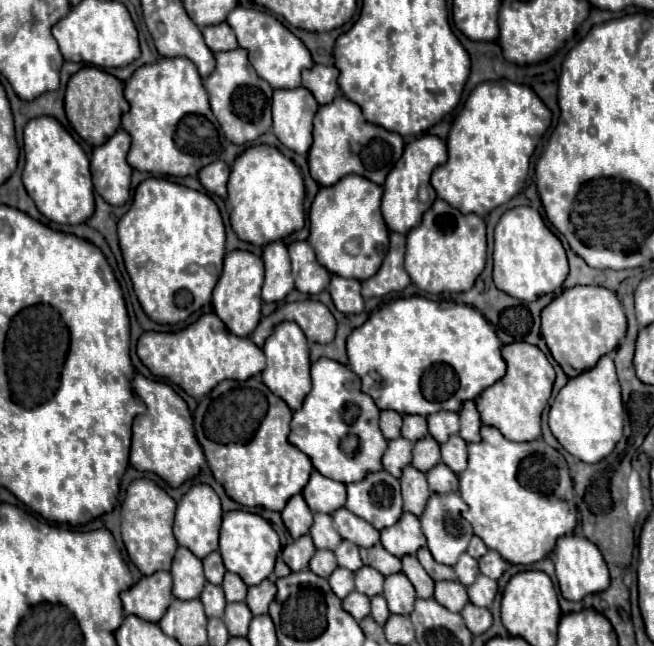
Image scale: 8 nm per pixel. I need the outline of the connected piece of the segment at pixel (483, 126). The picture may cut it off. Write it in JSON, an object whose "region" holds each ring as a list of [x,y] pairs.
{"region":[[[508,80],[478,84],[468,96],[462,112],[458,114],[458,118],[450,128],[446,140],[448,162],[432,172],[432,186],[436,194],[452,208],[456,208],[460,214],[478,214],[484,218],[500,204],[512,200],[524,188],[530,156],[536,144],[540,142],[540,138],[544,136],[544,132],[548,130],[548,126],[550,126],[550,110],[544,106],[544,102],[536,96],[532,88]]]}

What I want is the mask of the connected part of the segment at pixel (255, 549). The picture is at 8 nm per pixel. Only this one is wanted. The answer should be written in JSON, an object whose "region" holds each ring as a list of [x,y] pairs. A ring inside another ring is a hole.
{"region":[[[232,510],[224,514],[220,526],[218,552],[228,572],[238,574],[246,586],[256,586],[262,580],[270,578],[270,574],[274,572],[274,564],[280,552],[280,538],[262,516],[242,510]]]}

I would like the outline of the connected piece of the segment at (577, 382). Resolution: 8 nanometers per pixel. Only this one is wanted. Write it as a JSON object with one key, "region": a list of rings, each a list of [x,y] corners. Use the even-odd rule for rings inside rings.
{"region":[[[610,356],[600,358],[600,362],[592,370],[586,370],[580,376],[568,380],[568,384],[558,392],[550,408],[548,424],[562,448],[582,462],[596,464],[614,450],[614,446],[622,438],[624,404],[616,378],[616,368]]]}

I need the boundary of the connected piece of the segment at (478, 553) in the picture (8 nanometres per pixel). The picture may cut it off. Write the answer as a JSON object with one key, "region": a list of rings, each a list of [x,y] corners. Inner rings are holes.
{"region":[[[474,536],[474,538],[470,540],[470,546],[468,546],[468,554],[470,554],[472,558],[476,558],[476,560],[478,560],[478,558],[482,558],[486,552],[488,552],[486,544],[484,544],[484,542],[482,542],[478,536]]]}

